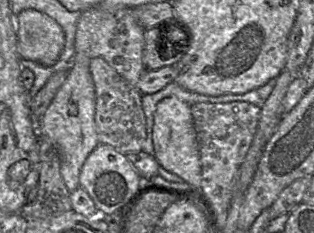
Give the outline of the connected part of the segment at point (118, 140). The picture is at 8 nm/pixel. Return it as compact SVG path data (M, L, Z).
M92 58L89 70L95 90L94 122L99 144L109 145L122 155L142 151L147 136L142 94L102 58Z

